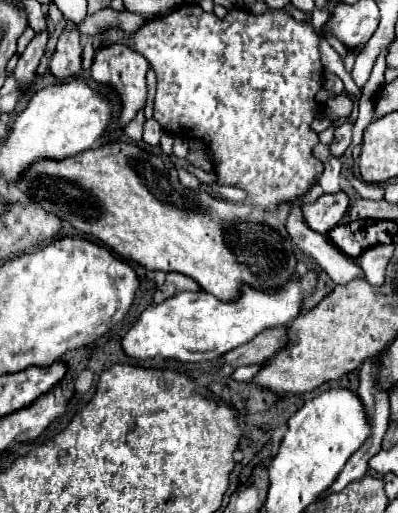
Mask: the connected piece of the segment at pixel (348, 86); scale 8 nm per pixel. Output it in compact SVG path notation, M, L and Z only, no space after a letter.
M324 39L320 42L322 64L326 72L336 74L344 83L344 89L353 96L360 97L361 91L356 86L350 73L345 70L344 63L339 54Z

